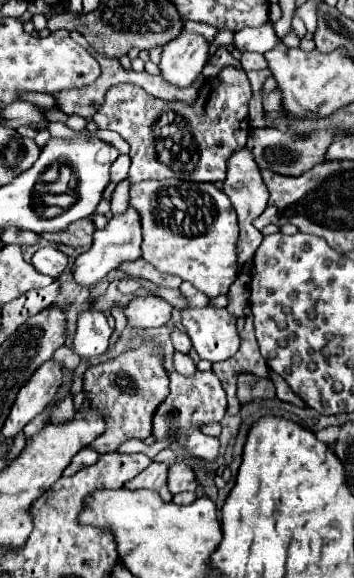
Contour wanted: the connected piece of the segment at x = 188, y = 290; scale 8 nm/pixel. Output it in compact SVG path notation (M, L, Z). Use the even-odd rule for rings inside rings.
M184 281L184 283L180 285L180 293L182 293L182 297L186 299L188 309L194 309L194 307L206 307L206 305L210 303L210 299L208 299L202 291L198 291L192 283L188 283L188 281Z

